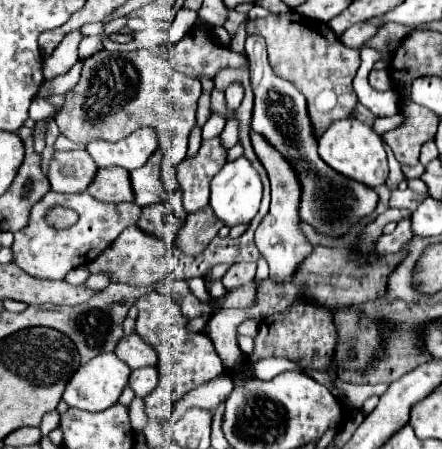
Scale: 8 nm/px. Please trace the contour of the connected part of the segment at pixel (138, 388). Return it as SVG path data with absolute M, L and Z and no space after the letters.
M142 367L134 369L130 375L130 387L134 389L136 397L146 397L158 385L158 369L156 367Z

